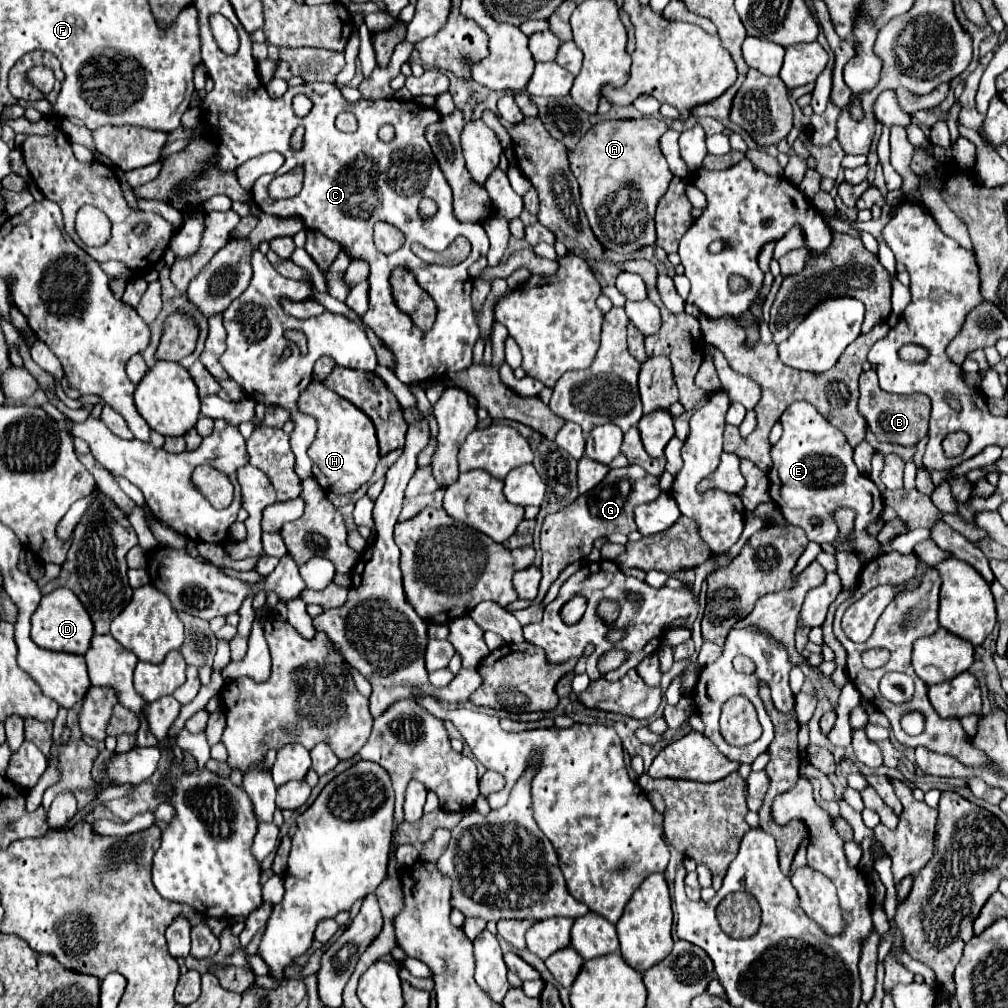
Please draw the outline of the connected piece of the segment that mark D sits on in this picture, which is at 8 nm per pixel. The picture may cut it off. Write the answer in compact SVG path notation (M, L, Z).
M57 588L51 594L41 598L39 608L31 616L31 640L45 650L57 650L57 652L71 652L71 654L85 654L91 646L93 636L93 622L79 602L79 598L65 588Z

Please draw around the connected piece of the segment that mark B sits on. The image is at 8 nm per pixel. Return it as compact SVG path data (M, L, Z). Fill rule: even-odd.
M867 370L859 378L859 414L867 420L869 430L875 434L879 442L889 442L889 444L899 444L899 446L915 446L921 438L927 436L927 424L929 424L929 412L931 412L931 402L923 394L909 394L909 396L899 396L899 394L889 394L881 390L875 384L875 370Z

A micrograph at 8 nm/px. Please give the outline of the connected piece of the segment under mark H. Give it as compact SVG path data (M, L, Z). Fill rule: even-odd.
M312 380L298 399L301 414L309 414L317 420L317 436L309 446L309 456L313 460L313 476L319 486L327 492L349 494L359 486L367 484L379 462L379 448L375 438L375 426L369 418L351 406L345 398L327 390L320 381Z

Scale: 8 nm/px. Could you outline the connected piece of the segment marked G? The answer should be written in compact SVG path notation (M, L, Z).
M625 466L619 470L609 470L609 474L605 476L605 480L595 486L593 490L589 490L587 494L581 494L571 506L559 510L557 514L549 514L543 522L541 528L541 552L543 552L543 564L541 564L541 572L543 572L543 580L541 580L541 588L539 594L533 602L527 600L515 600L507 606L507 610L521 610L521 608L529 608L537 602L541 602L549 590L549 586L559 578L561 570L569 564L573 564L575 560L585 558L591 550L593 550L593 542L601 536L609 536L613 532L621 532L621 534L629 534L633 530L637 530L635 522L633 522L633 508L645 502L655 500L661 494L659 490L659 480L651 474L647 474L641 466Z

